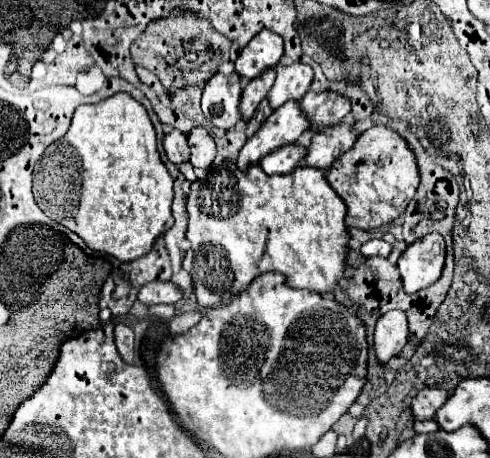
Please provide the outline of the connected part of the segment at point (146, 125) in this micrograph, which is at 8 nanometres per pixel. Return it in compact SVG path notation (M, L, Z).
M115 93L93 105L79 105L69 131L59 139L59 147L71 147L71 151L79 155L79 179L83 179L83 187L79 187L79 207L75 207L75 215L63 219L61 225L83 237L91 249L113 255L119 261L133 261L145 255L153 241L173 225L173 177L159 157L155 127L147 109L137 99L131 99L127 93Z

